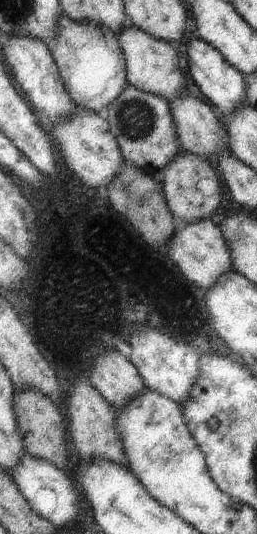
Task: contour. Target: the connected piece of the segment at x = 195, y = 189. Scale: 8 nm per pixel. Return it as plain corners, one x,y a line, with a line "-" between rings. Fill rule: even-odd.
183,150
178,152
163,170
164,197
170,211
183,221
182,224
204,220
216,213
218,204
222,200
221,189
224,181
221,175
214,173
206,158

